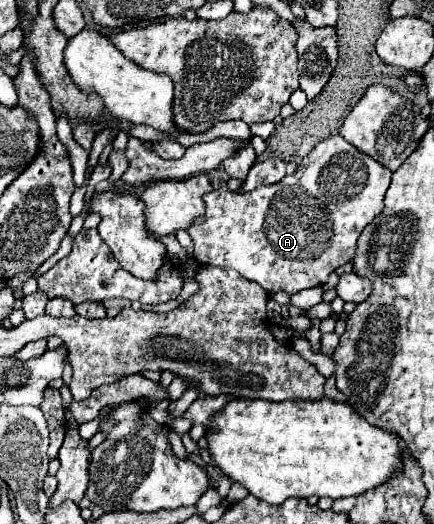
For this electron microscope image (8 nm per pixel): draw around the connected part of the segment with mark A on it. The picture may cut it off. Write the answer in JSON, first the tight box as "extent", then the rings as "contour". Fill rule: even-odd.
{"extent":[187,135,393,295],"contour":[[[331,135],[319,141],[313,151],[305,155],[293,175],[275,185],[257,187],[255,191],[243,195],[223,189],[213,189],[209,195],[203,195],[205,213],[199,215],[199,219],[195,219],[195,223],[187,229],[195,243],[195,259],[201,265],[231,267],[245,279],[259,283],[269,295],[277,291],[293,295],[307,287],[319,287],[327,281],[335,267],[353,259],[357,237],[383,209],[383,197],[391,183],[391,175],[393,173],[387,167],[343,141],[341,135]]]}

